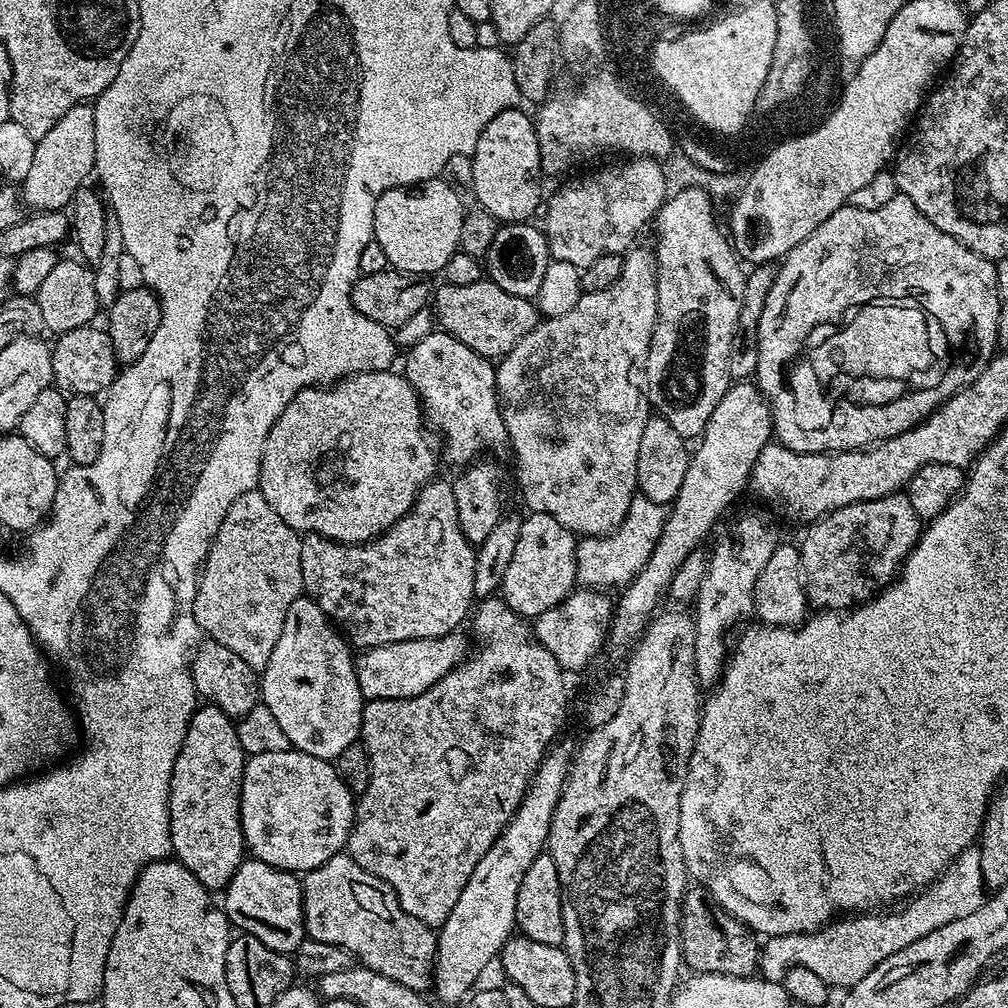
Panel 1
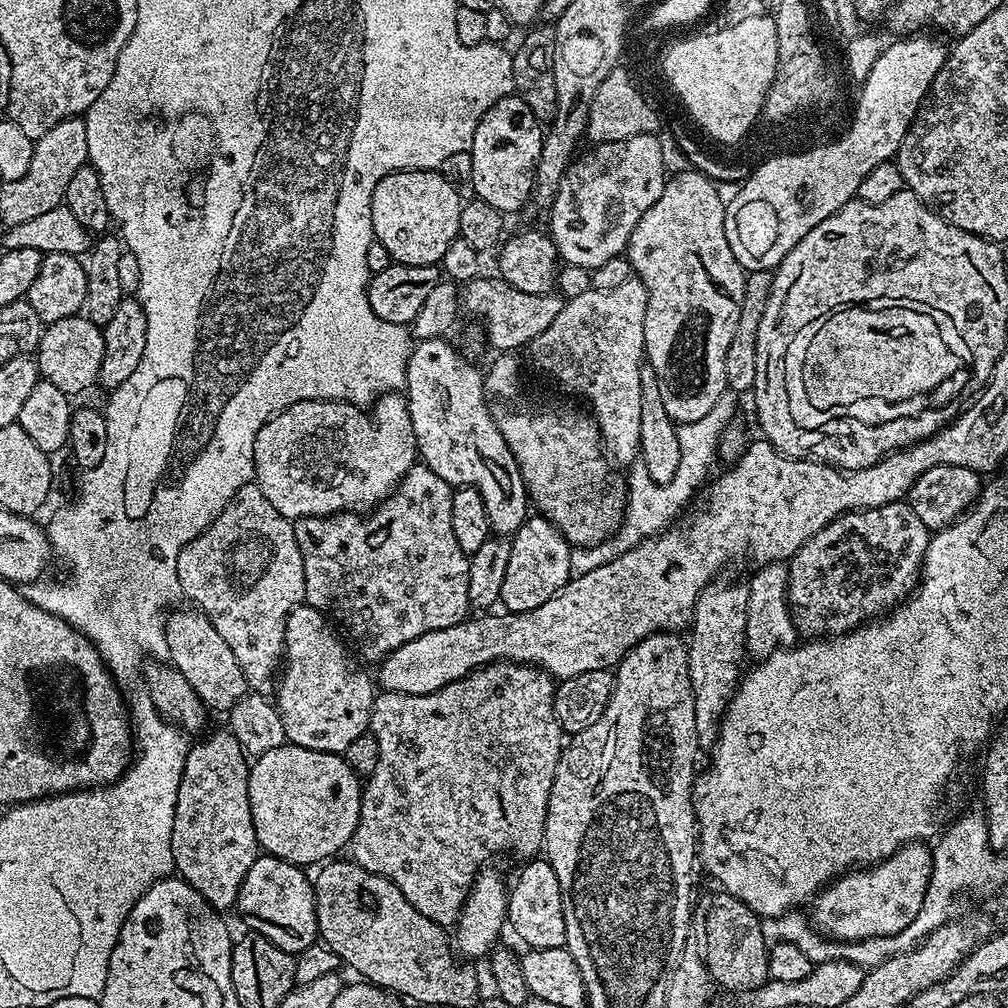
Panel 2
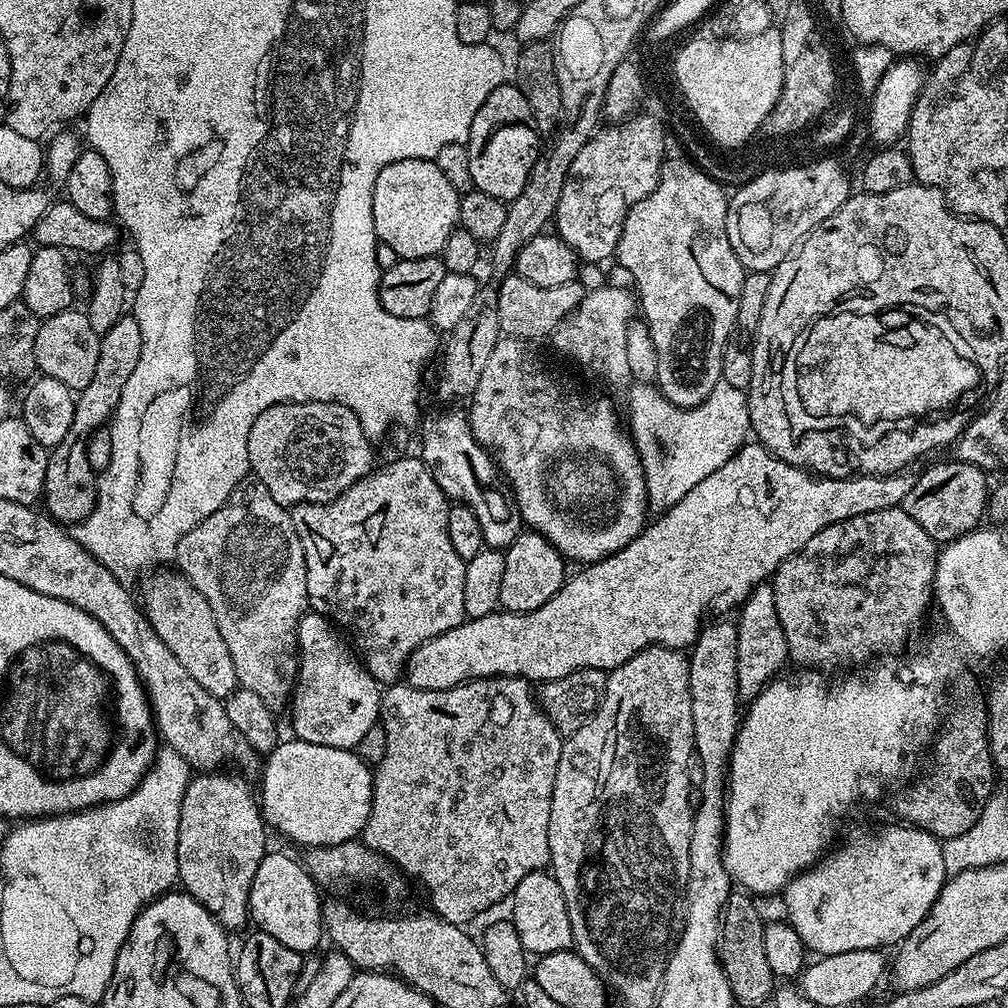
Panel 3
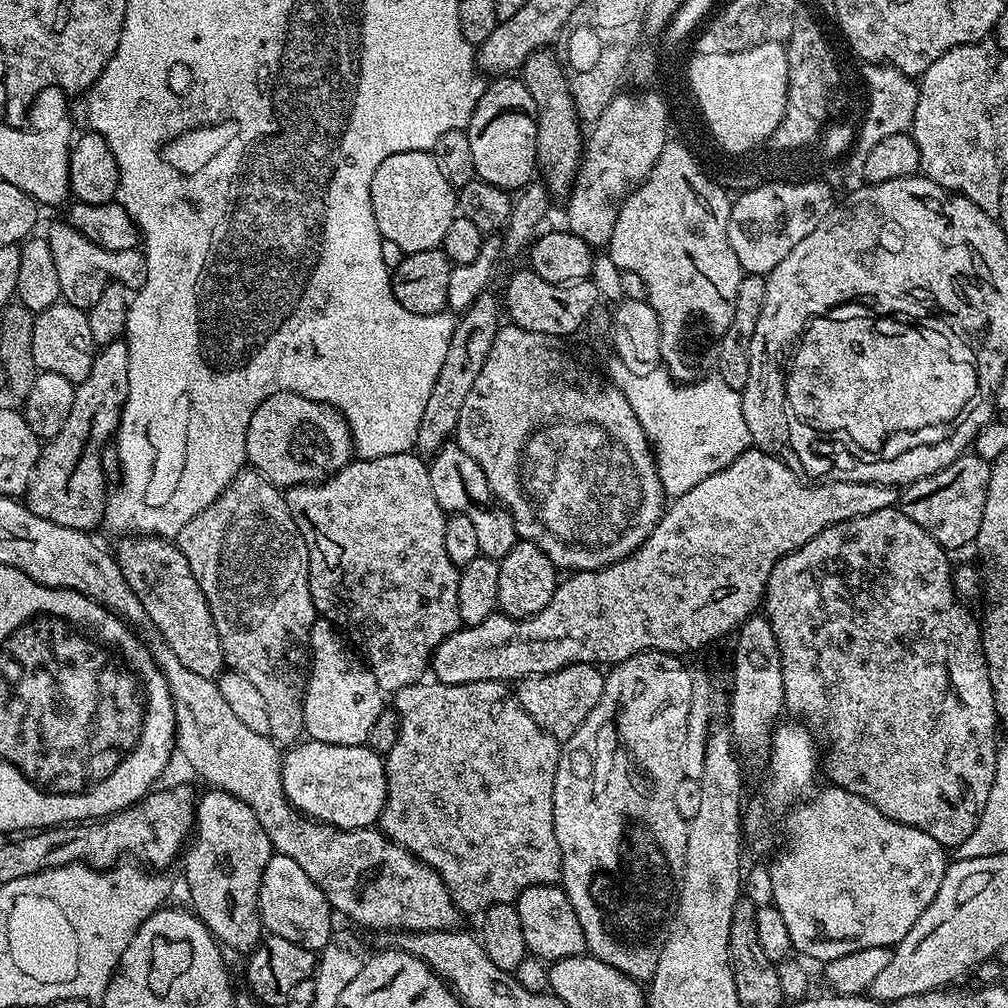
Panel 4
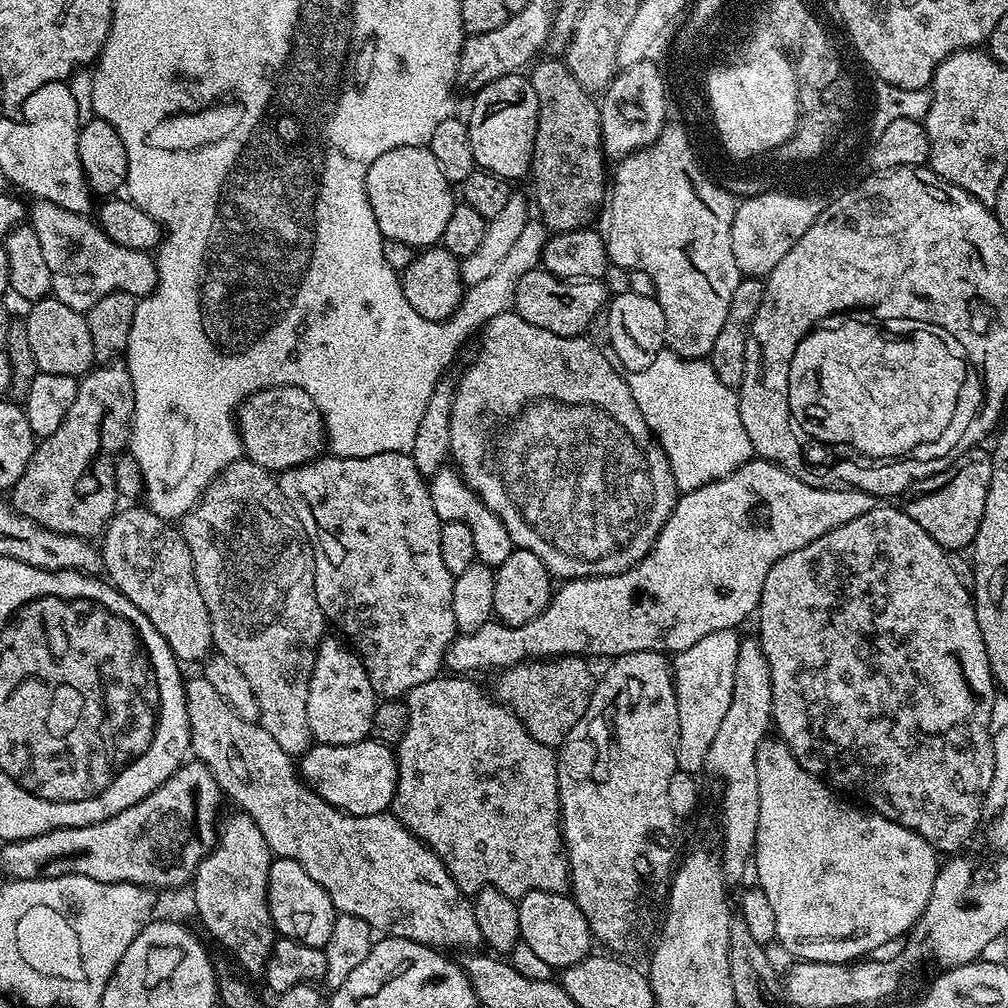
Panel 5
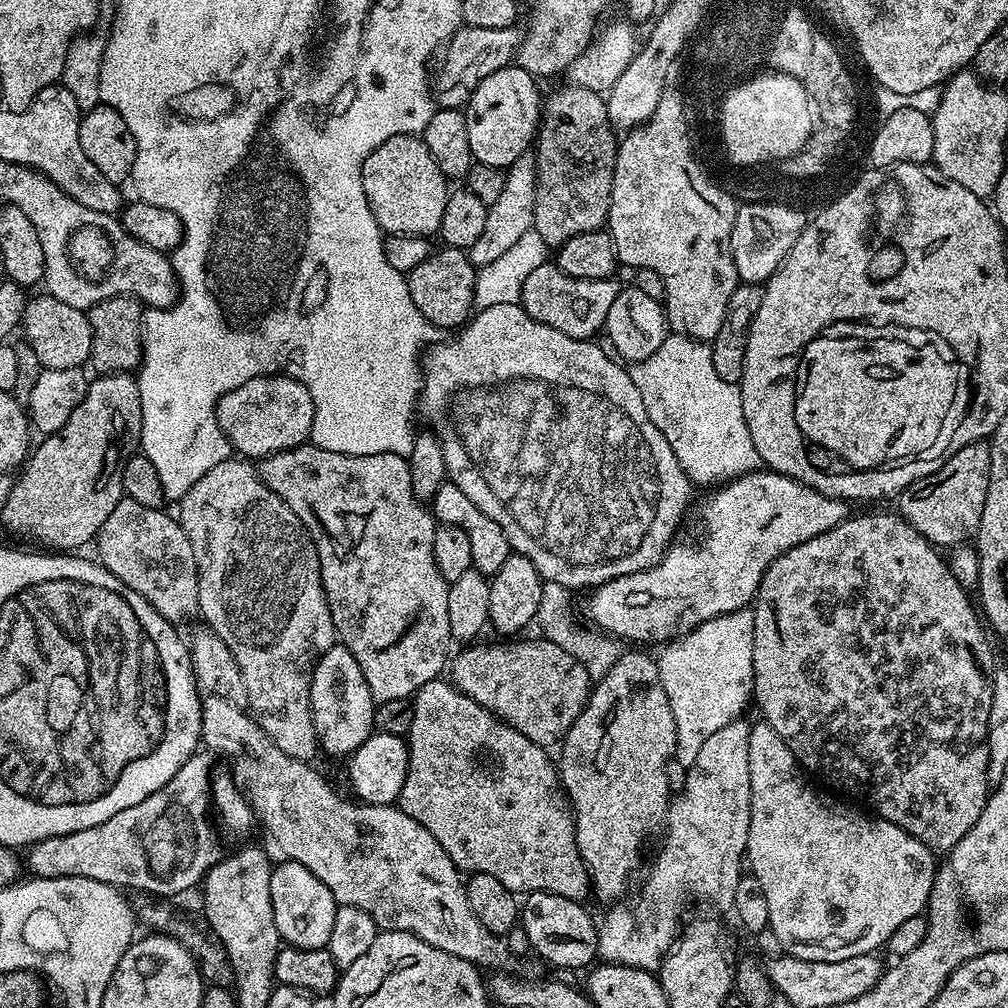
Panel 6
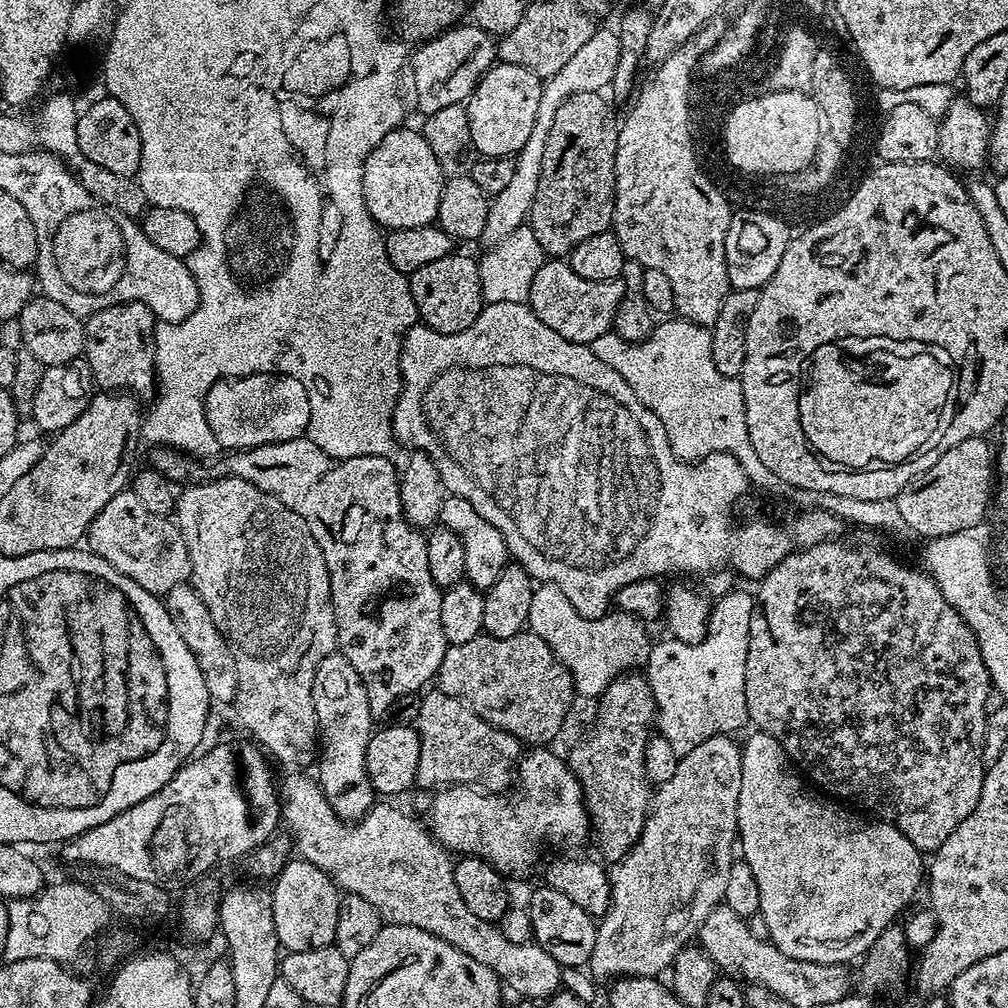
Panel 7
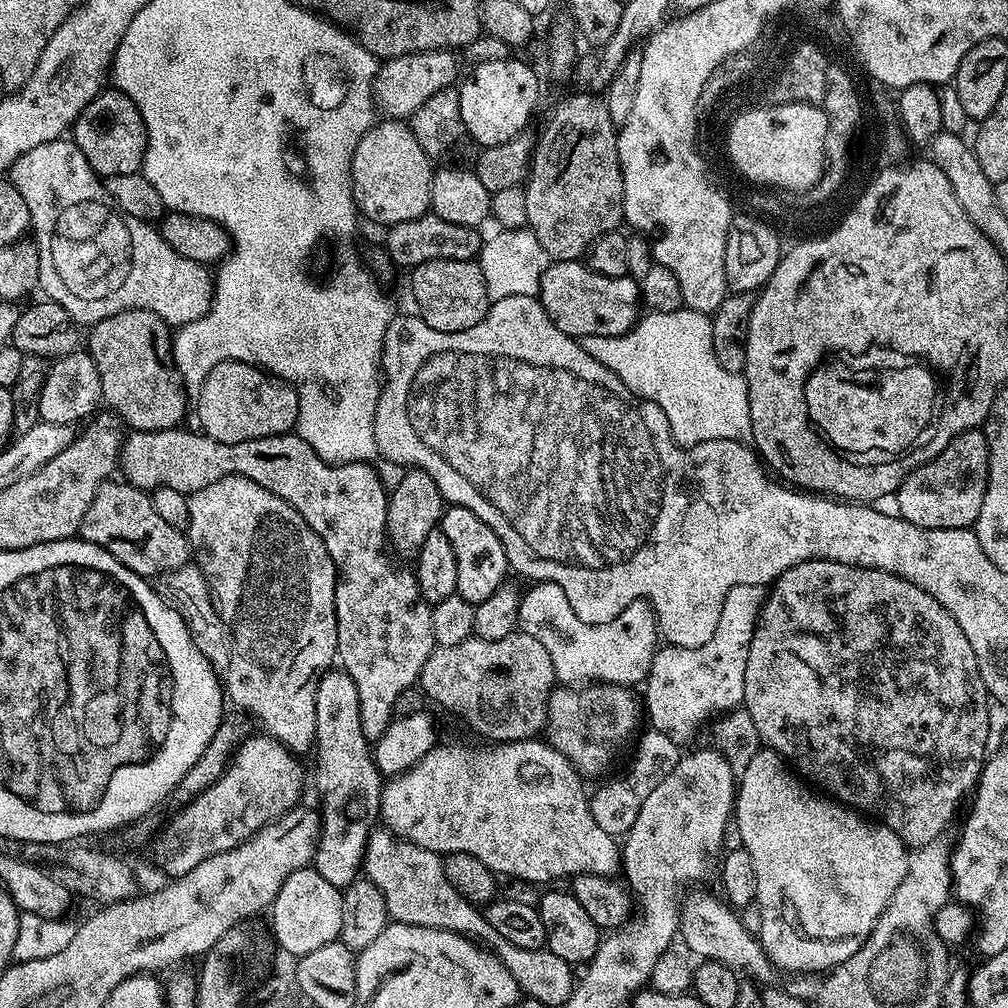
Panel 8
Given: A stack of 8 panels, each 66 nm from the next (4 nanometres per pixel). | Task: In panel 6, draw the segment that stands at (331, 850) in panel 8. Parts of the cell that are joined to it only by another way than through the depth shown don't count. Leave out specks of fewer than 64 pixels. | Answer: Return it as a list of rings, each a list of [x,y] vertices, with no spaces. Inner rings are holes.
[[[333,646],[321,656],[312,672],[312,721],[316,727],[316,738],[321,753],[347,758],[351,756],[374,731],[372,714],[374,701],[366,678],[362,678],[362,666],[354,662],[354,654],[342,646]]]

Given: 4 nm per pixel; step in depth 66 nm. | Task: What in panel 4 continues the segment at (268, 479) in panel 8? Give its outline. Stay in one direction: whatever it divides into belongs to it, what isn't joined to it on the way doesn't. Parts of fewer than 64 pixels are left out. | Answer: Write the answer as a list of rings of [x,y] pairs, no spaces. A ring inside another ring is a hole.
[[[415,451],[386,454],[386,458],[370,458],[369,460],[353,458],[345,468],[338,470],[327,480],[320,481],[319,484],[299,484],[287,489],[286,499],[290,514],[302,534],[302,538],[308,543],[310,598],[314,602],[317,613],[341,630],[346,629],[347,632],[346,627],[348,627],[347,635],[353,641],[355,641],[354,639],[364,640],[362,656],[368,667],[371,668],[381,692],[394,694],[406,686],[421,683],[429,671],[434,650],[446,637],[454,634],[457,628],[461,627],[458,614],[460,569],[454,562],[450,562],[450,557],[446,554],[445,535],[448,516],[442,510],[442,506],[438,506],[438,498],[434,498],[434,489],[430,487],[428,464]]]

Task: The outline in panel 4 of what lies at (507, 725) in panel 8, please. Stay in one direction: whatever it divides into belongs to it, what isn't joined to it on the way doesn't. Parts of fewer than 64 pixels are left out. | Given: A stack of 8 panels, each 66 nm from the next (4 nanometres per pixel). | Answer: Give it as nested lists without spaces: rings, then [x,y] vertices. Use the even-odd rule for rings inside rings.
[[[571,664],[557,672],[547,672],[541,676],[528,676],[515,685],[516,700],[550,734],[558,741],[570,739],[582,726],[586,714],[598,706],[598,698],[602,698],[605,673],[594,664]]]

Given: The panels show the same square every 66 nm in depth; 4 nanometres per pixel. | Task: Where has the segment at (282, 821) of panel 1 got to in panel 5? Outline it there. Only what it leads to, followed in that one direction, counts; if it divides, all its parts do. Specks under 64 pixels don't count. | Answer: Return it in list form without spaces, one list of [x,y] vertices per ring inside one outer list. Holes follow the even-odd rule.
[[[365,738],[353,744],[317,744],[299,757],[298,772],[305,784],[330,806],[349,816],[387,813],[396,793],[396,753],[381,740]]]

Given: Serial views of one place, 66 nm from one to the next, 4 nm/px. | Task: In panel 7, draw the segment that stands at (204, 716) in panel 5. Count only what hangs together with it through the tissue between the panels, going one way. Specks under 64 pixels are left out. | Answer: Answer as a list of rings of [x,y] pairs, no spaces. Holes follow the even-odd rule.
[[[300,770],[289,771],[287,775],[278,788],[282,797],[280,814],[283,827],[292,831],[290,840],[295,851],[296,848],[300,851],[297,852],[299,859],[318,866],[318,870],[330,877],[341,893],[361,896],[363,900],[370,902],[370,906],[378,910],[384,924],[418,926],[418,930],[450,942],[458,950],[462,950],[462,954],[470,954],[474,962],[490,966],[490,970],[494,970],[494,974],[500,979],[501,985],[507,991],[509,988],[510,991],[517,992],[517,997],[543,1002],[561,991],[562,965],[554,962],[554,958],[550,958],[550,954],[546,954],[540,944],[510,942],[499,926],[470,914],[466,902],[462,902],[462,894],[458,894],[458,885],[454,883],[453,857],[448,849],[432,837],[431,831],[426,830],[421,821],[420,825],[414,817],[391,808],[388,805],[391,803],[377,802],[360,821],[347,824],[334,815],[330,802],[326,802],[324,791],[313,777],[311,780],[308,774]]]

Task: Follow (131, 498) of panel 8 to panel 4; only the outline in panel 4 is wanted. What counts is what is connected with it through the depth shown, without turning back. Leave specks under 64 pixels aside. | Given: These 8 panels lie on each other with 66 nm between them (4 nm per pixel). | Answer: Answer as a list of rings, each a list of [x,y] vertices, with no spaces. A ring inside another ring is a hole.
[[[147,534],[121,540],[124,541],[114,548],[114,555],[122,570],[122,578],[126,578],[130,590],[138,594],[142,610],[146,610],[148,624],[162,634],[186,670],[194,670],[194,674],[202,674],[202,678],[219,677],[226,668],[222,642],[218,638],[210,606],[202,594],[202,586],[198,586],[179,543]]]

